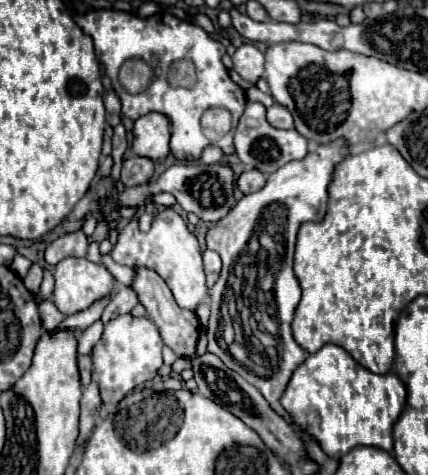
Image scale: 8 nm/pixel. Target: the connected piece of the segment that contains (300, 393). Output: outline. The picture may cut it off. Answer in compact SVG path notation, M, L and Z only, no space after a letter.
M327 343L317 353L309 355L291 375L291 381L281 397L281 405L291 413L293 421L313 435L329 457L339 457L357 445L373 445L383 451L393 447L393 425L399 419L407 401L407 389L395 373L377 375L359 365L343 347Z

